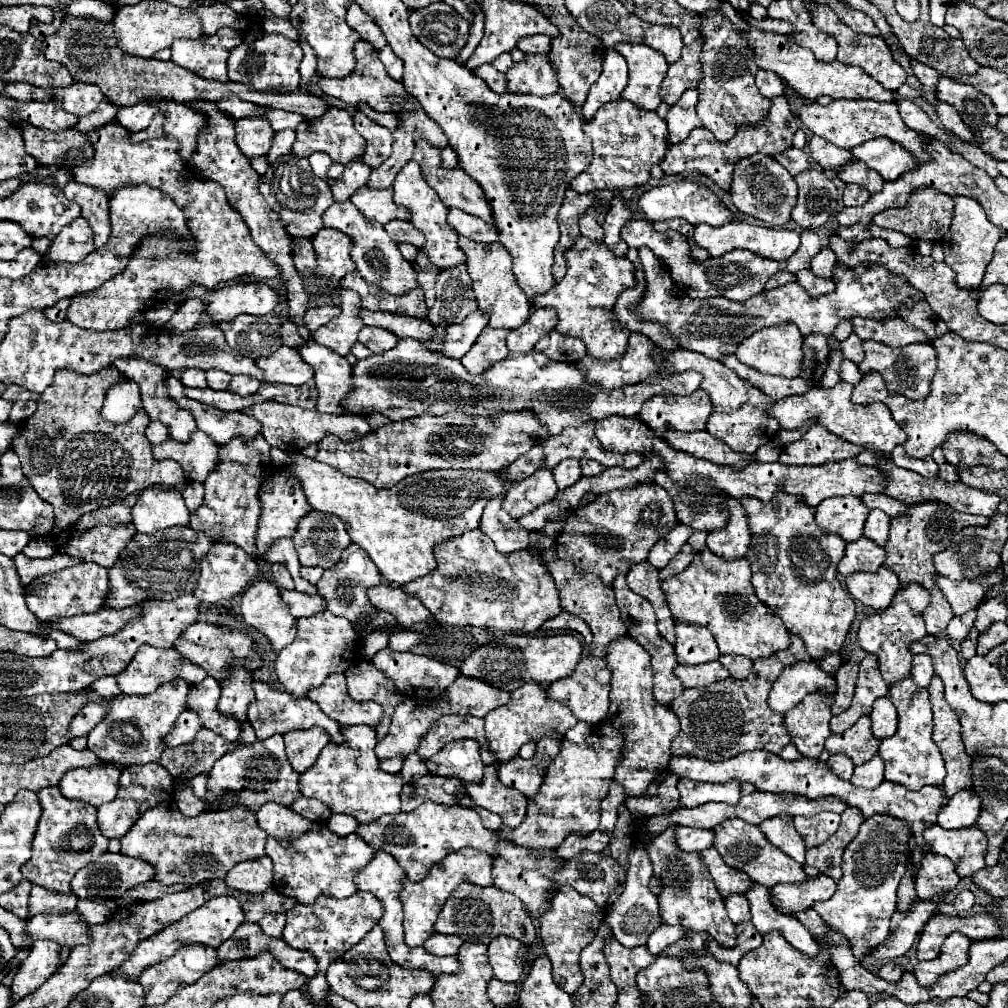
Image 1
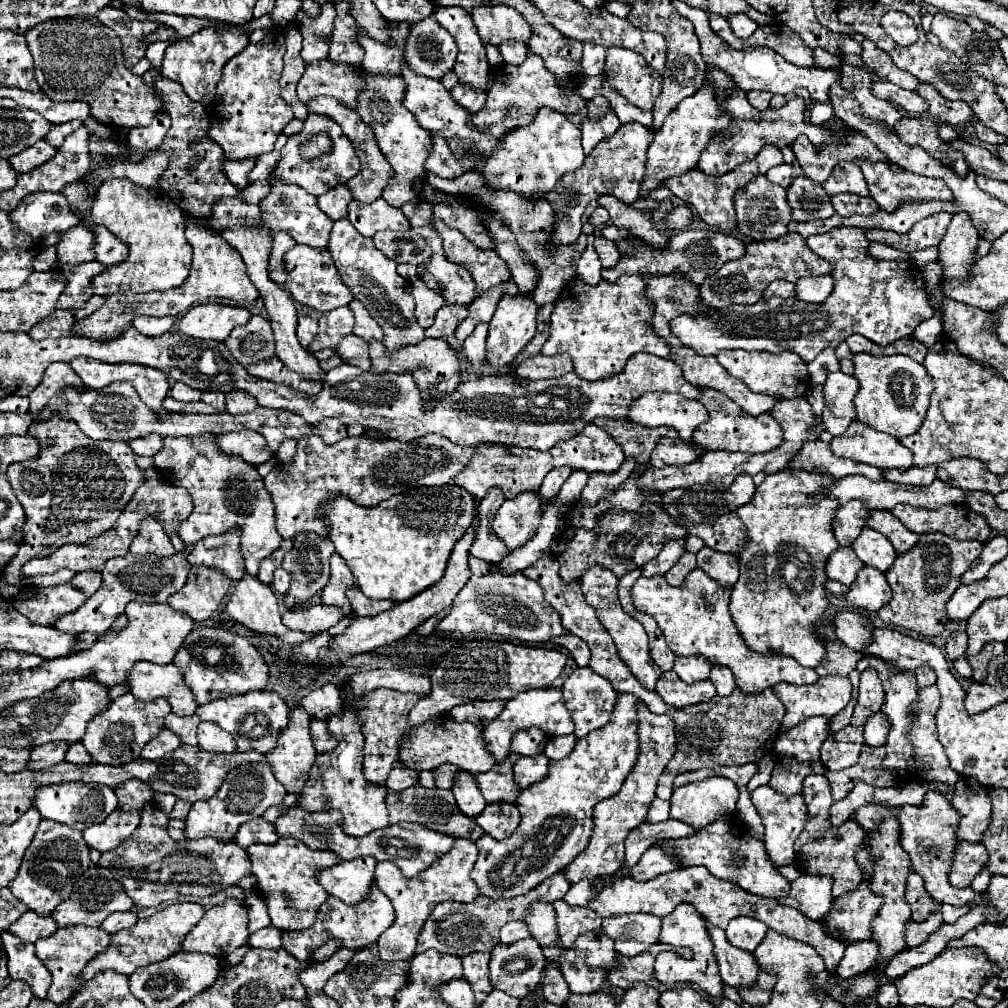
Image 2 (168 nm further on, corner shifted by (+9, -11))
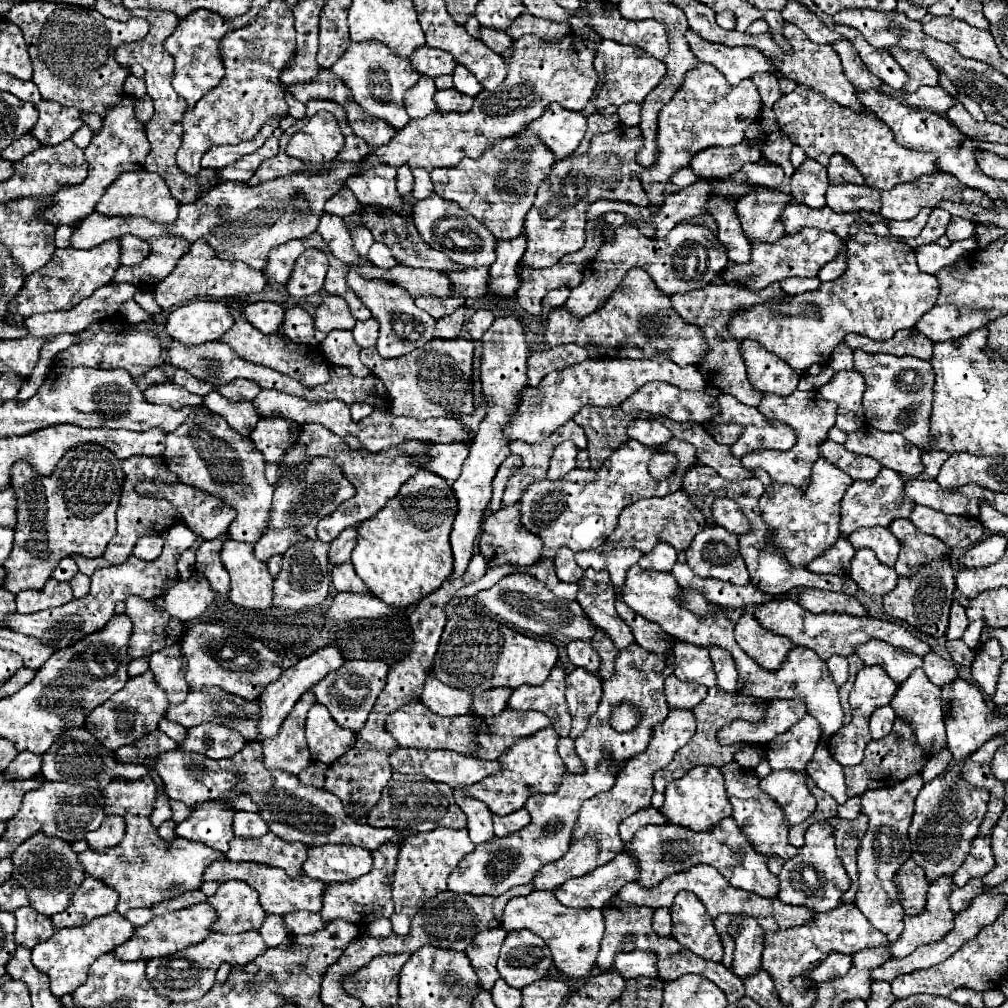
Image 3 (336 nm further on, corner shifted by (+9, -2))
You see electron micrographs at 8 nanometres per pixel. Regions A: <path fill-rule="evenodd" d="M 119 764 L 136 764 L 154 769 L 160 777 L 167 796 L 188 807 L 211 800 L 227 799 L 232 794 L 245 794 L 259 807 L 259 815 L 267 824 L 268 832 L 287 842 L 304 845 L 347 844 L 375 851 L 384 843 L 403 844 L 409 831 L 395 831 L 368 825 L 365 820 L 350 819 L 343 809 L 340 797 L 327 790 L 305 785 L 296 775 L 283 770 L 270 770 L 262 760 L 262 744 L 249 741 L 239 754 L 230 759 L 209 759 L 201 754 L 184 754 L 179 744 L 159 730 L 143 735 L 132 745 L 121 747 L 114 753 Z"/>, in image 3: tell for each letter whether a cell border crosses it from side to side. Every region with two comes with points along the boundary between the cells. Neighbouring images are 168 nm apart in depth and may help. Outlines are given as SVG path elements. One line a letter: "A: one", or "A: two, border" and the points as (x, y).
A: two, border (178, 748), (160, 754), (153, 761), (153, 768)

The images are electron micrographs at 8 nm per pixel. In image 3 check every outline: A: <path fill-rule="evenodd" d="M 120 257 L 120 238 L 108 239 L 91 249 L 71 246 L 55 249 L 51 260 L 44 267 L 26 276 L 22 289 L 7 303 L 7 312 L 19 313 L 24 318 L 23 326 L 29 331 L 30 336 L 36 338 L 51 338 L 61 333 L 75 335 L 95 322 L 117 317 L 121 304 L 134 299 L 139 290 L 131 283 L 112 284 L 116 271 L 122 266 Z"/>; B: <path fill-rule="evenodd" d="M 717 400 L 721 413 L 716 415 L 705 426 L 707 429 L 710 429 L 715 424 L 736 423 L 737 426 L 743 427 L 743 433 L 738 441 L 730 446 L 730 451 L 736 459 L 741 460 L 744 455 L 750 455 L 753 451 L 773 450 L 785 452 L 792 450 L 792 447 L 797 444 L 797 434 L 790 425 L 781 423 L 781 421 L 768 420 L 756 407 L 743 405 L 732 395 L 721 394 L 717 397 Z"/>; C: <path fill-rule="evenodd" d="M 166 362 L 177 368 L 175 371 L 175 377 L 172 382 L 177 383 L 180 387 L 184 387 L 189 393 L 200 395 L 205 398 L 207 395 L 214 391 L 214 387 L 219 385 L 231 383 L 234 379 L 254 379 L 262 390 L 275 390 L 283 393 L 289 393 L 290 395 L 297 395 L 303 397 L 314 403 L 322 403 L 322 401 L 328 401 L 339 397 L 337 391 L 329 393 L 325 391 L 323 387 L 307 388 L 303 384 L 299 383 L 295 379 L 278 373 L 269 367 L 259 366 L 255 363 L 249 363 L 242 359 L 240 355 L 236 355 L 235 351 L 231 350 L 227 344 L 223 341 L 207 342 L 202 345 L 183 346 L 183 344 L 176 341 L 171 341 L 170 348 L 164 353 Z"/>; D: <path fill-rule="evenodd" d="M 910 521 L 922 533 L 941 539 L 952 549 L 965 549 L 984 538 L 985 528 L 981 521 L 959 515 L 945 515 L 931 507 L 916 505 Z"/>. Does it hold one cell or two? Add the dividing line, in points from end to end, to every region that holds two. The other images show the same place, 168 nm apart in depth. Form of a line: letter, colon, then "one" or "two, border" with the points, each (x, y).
A: two, border (111, 284), (101, 286), (89, 297), (69, 309), (42, 312), (24, 318)
B: one
C: two, border (177, 369), (186, 369), (197, 378), (210, 382), (214, 386)
D: one

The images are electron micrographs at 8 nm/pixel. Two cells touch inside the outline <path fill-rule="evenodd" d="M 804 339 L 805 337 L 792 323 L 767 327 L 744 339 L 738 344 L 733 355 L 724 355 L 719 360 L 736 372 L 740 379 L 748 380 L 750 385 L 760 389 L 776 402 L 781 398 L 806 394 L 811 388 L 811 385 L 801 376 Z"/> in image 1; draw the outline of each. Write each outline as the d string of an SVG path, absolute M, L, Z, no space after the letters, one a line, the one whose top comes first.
M792 323L767 327L744 339L738 344L733 355L740 363L751 369L756 369L759 373L794 379L800 377L801 370L803 370L804 353L802 347L804 339L805 337L800 334L796 325Z
M724 355L719 360L723 365L727 365L730 370L736 372L740 379L748 380L750 385L760 389L762 393L765 393L775 402L781 400L781 398L806 394L811 388L811 385L802 376L789 379L759 373L756 369L751 369L740 363L735 355Z

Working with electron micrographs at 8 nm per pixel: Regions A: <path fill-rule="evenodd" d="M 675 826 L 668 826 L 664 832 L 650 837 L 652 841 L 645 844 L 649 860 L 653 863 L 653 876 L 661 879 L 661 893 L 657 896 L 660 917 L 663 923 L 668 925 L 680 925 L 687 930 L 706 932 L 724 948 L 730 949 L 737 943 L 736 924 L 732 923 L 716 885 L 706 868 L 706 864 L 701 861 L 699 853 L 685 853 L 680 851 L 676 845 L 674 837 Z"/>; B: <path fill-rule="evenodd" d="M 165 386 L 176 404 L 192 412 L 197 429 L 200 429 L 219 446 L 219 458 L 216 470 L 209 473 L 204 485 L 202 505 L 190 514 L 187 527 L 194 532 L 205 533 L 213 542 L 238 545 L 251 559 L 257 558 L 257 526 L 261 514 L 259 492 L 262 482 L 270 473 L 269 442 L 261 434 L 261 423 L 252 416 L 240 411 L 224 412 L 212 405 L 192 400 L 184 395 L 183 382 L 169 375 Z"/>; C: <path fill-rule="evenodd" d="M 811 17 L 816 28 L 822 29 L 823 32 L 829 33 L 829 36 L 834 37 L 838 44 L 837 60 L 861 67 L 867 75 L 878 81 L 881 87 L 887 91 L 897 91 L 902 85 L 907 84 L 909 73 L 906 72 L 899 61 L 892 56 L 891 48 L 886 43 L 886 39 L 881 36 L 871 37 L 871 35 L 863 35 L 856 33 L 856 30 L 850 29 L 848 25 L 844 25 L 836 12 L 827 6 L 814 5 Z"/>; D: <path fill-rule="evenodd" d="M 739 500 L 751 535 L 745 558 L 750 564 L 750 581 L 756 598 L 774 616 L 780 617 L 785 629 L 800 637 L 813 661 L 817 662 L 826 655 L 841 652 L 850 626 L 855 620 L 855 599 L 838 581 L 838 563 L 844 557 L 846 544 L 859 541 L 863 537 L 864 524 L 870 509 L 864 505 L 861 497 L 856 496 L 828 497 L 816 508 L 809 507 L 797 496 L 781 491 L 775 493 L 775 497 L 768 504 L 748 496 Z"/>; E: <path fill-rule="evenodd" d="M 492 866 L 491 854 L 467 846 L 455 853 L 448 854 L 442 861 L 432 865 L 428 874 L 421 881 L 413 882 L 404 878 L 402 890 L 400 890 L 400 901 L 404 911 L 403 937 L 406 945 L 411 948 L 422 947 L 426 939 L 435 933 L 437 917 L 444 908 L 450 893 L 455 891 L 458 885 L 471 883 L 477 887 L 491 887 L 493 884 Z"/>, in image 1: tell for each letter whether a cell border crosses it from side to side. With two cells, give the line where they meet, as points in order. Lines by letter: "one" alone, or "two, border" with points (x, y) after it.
A: one
B: two, border (260, 434), (249, 441), (245, 441), (239, 436), (234, 436), (226, 444), (219, 446)
C: one
D: two, border (815, 508), (815, 522), (824, 531), (834, 532), (847, 542)
E: one

